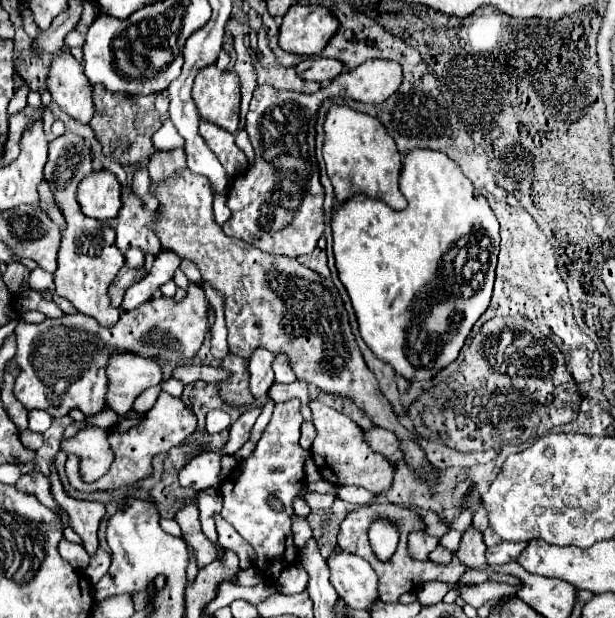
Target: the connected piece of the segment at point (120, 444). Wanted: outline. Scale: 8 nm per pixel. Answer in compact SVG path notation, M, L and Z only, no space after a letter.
M161 393L159 399L155 401L155 405L149 409L147 413L147 419L133 427L131 431L127 433L117 433L117 431L111 431L109 433L109 445L113 449L113 463L107 471L107 475L103 475L99 481L93 481L93 483L85 483L81 479L81 473L79 473L79 459L75 455L69 455L67 459L67 477L71 481L71 485L79 491L97 491L97 489L117 489L117 487L129 487L129 485L135 485L139 483L143 477L149 477L151 475L151 459L161 453L161 451L169 451L171 447L179 445L183 439L187 439L189 435L193 435L197 427L197 419L195 415L185 409L183 401L179 397L171 397L169 393Z

